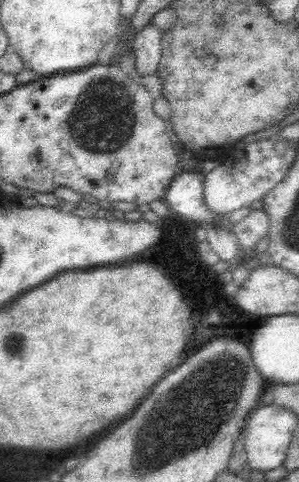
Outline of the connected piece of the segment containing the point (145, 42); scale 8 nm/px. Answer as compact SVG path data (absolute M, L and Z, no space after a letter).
M149 20L134 38L134 53L137 59L136 74L147 76L158 70L161 62L162 33L159 27Z

